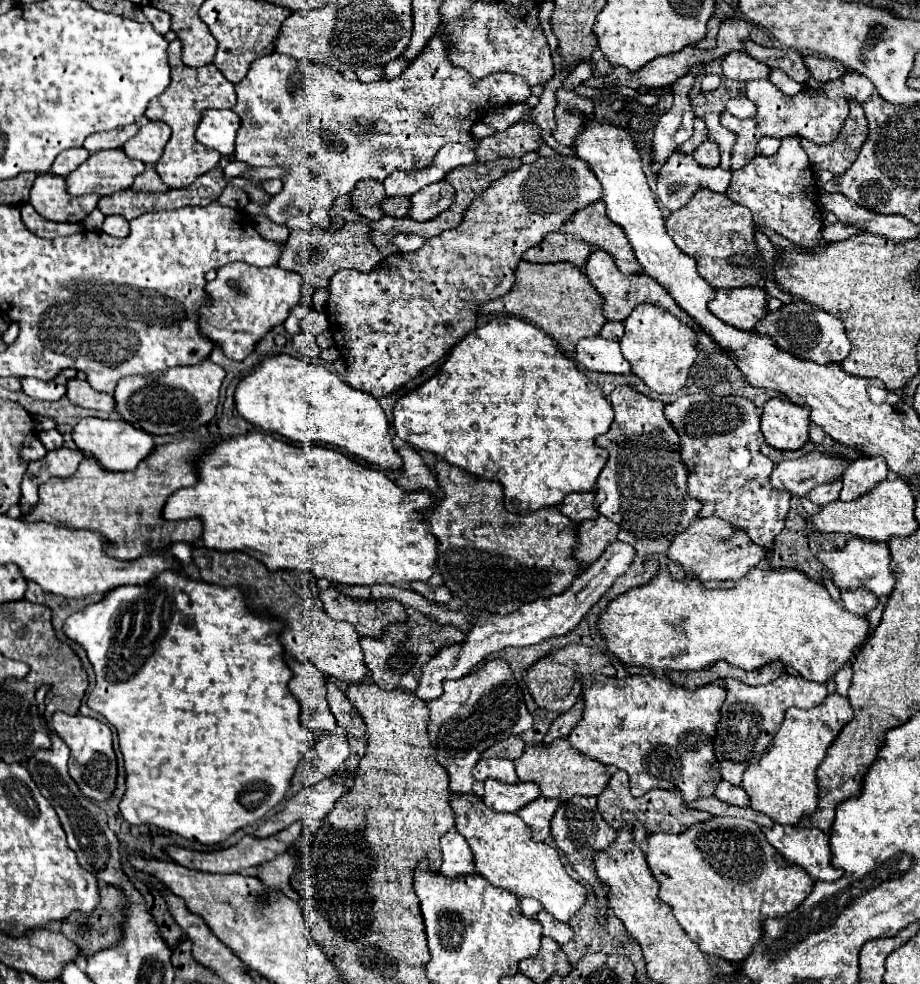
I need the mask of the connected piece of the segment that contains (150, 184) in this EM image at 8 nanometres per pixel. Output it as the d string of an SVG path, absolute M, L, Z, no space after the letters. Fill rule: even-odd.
M148 168L144 174L140 174L136 180L134 180L134 184L132 184L132 190L134 192L166 192L168 190L168 186L160 180L160 176L152 170L152 168Z

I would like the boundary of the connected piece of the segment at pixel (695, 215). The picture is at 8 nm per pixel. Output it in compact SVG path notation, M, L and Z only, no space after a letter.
M700 190L692 196L692 200L670 214L666 220L666 230L676 242L676 246L694 256L698 262L698 272L704 280L708 280L714 288L734 288L734 286L762 286L762 276L754 268L738 268L730 264L728 258L734 254L756 254L754 244L754 228L752 228L752 214L748 208L728 200L726 194L714 194L708 190Z

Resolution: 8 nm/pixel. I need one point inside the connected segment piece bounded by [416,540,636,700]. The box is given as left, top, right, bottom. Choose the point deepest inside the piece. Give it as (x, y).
(548, 617)

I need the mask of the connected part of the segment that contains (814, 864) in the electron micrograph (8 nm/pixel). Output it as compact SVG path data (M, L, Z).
M774 824L772 828L762 828L766 840L788 860L802 866L812 880L838 880L842 870L830 864L830 836L816 828L796 828L790 824Z

